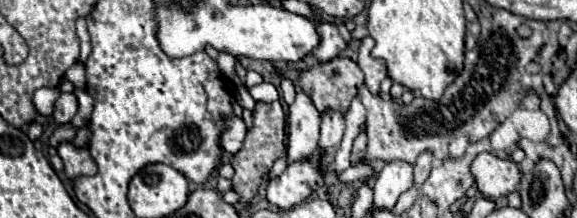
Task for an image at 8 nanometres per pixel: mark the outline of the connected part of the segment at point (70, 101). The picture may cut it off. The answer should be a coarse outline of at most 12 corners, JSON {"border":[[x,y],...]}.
{"border":[[61,93],[53,111],[59,125],[77,113],[75,93]]}

